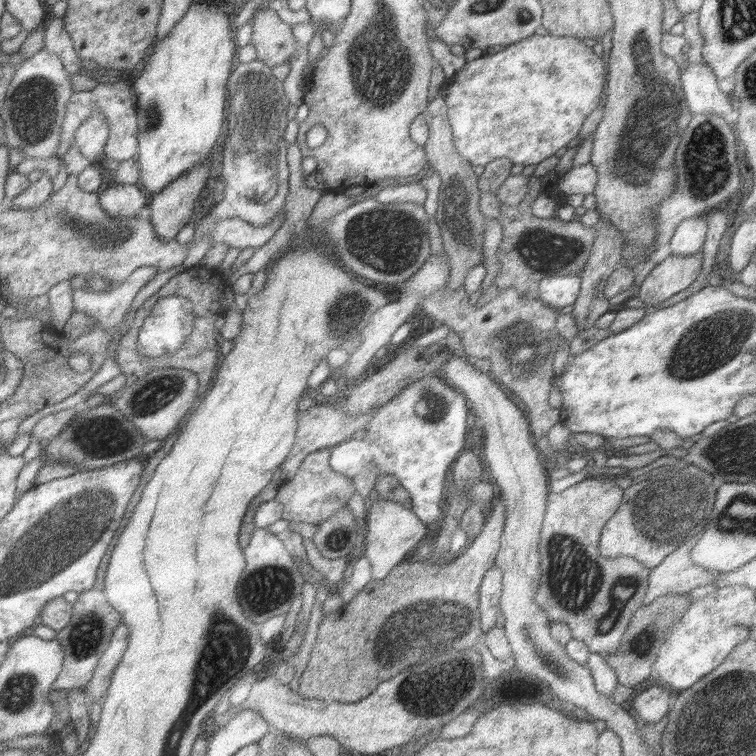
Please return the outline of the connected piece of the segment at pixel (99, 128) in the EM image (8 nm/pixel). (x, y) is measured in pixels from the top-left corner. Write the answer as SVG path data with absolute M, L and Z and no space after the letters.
M93 112L89 120L85 120L85 124L79 128L75 144L81 148L81 152L89 160L93 160L93 164L103 166L105 148L109 144L109 138L111 138L111 126L109 126L107 114Z

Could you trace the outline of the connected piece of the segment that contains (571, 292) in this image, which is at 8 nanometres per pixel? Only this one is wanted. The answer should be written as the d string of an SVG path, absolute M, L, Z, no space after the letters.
M547 276L539 282L539 300L549 306L561 310L563 306L575 304L581 288L579 276Z

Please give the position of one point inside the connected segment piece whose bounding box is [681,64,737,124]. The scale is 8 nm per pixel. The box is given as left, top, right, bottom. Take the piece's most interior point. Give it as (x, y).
(703, 96)

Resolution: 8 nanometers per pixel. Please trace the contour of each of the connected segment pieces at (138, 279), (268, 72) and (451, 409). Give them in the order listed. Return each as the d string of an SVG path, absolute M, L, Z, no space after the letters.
M137 268L127 282L111 292L83 292L75 288L75 310L93 316L101 326L123 324L123 318L139 290L159 274L157 268Z
M261 58L251 64L239 64L231 76L229 84L229 104L233 108L231 112L231 138L227 140L227 152L229 160L225 162L225 198L217 202L215 210L209 214L215 220L229 220L229 218L241 218L249 222L255 228L273 228L279 226L283 220L283 212L287 208L287 198L291 196L291 164L289 164L289 140L287 128L291 124L287 116L287 108L291 104L285 82L275 76L275 68L265 64Z
M429 376L419 382L413 382L413 384L409 384L409 388L405 392L401 392L401 396L393 398L379 410L377 418L367 428L367 436L363 440L351 438L351 440L331 448L333 450L331 466L339 474L349 476L353 480L357 492L365 498L371 494L373 488L377 488L379 476L397 476L399 482L403 484L403 488L409 490L413 496L415 514L427 524L437 524L437 522L443 524L443 518L447 512L447 504L443 500L445 490L447 490L447 472L451 472L451 464L457 462L461 458L461 454L465 454L467 448L471 448L469 410L471 410L469 398L463 392L449 386L443 376Z

